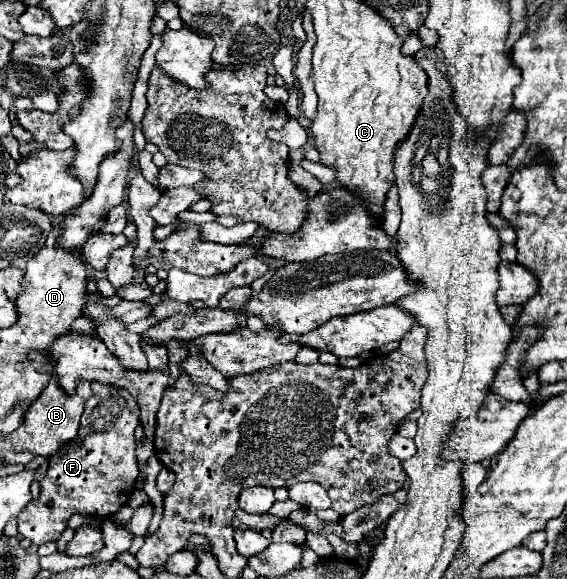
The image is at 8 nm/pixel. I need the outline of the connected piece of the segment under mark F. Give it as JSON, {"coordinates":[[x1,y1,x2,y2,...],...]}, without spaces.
{"coordinates":[[92,382,92,396,88,398,80,422,80,430,76,440,64,444,54,456,50,456,50,468,48,474,44,476,40,498,32,500,24,512,18,518,18,534,22,538,28,538,32,544,42,546,46,542,56,542,60,534,66,530,68,520,72,514,86,514,86,516,98,516,98,518,108,518,116,514,132,496,134,482,138,478,138,464,136,464,136,436,134,430,140,422,138,418,140,406,136,398,118,386,108,386,100,382]]}

